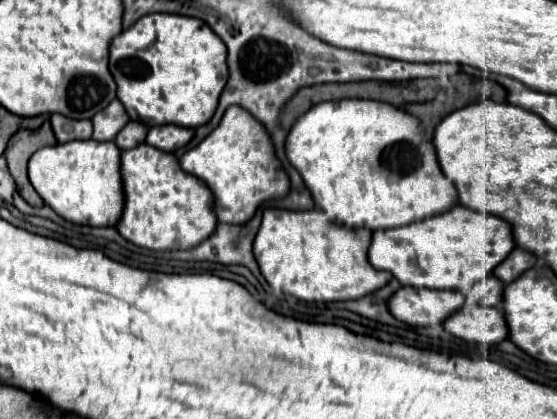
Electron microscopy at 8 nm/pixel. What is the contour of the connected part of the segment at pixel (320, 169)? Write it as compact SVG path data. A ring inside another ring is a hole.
M341 99L319 103L297 119L287 135L287 157L301 173L317 207L333 213L347 227L377 231L445 213L457 203L455 185L441 173L437 157L427 153L425 143L417 117L381 101Z

